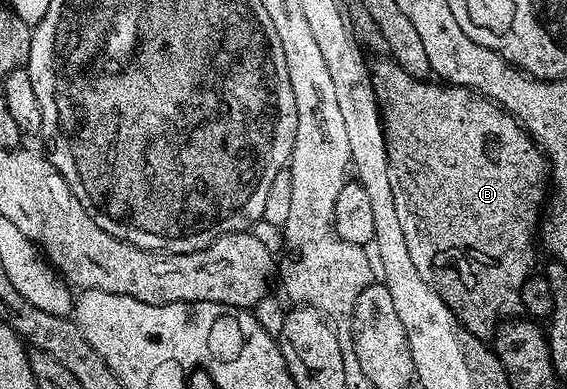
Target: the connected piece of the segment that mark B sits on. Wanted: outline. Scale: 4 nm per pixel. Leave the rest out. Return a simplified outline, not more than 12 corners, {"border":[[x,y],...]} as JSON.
{"border":[[384,57],[422,281],[479,339],[521,314],[550,164],[509,111]]}

